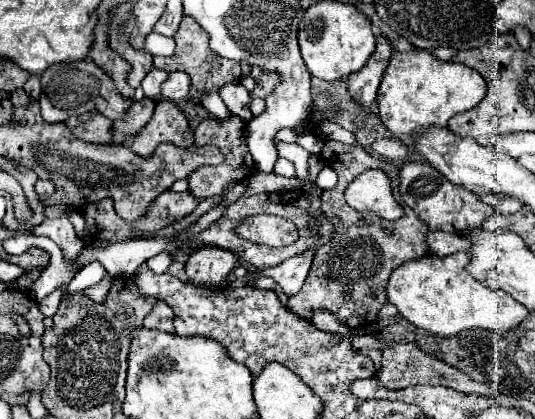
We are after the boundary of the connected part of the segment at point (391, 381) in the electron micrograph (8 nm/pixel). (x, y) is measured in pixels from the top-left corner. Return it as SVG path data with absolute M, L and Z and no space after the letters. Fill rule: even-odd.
M400 340L394 344L386 344L382 350L382 370L378 372L380 384L390 388L390 390L400 390L412 384L432 384L432 386L448 386L456 392L462 394L480 394L480 396L498 396L496 390L490 384L484 382L476 382L472 380L468 374L460 372L454 366L448 366L446 362L438 360L436 356L426 354L424 350L420 350L416 344L408 342L408 340Z

